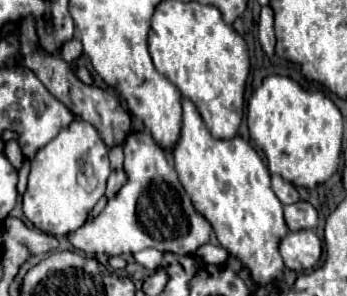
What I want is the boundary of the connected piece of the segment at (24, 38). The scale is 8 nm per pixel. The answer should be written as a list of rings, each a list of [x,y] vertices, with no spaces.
[[[27,17],[23,23],[21,23],[21,55],[23,55],[23,65],[27,69],[31,69],[39,79],[41,83],[47,87],[47,91],[59,99],[77,119],[83,119],[87,123],[93,123],[93,127],[97,127],[97,131],[101,133],[103,141],[107,147],[113,147],[113,145],[123,145],[125,141],[125,135],[129,133],[129,127],[131,127],[131,117],[129,113],[121,107],[121,103],[117,101],[115,95],[103,91],[101,87],[97,85],[87,85],[83,83],[77,75],[75,75],[75,69],[71,63],[63,61],[61,57],[55,57],[55,55],[49,55],[45,51],[39,49],[39,39],[37,39],[37,31],[35,31],[35,23],[31,17]]]

